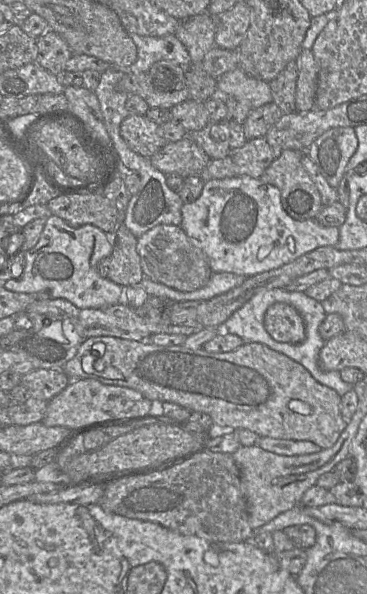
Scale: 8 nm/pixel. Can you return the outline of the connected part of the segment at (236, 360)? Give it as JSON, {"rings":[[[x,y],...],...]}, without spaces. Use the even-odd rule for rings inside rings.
{"rings":[[[109,336],[90,337],[84,339],[78,348],[76,355],[64,365],[62,370],[70,378],[70,382],[71,380],[94,379],[104,384],[127,387],[136,390],[151,401],[171,402],[178,404],[190,411],[206,413],[212,418],[214,425],[218,429],[248,429],[260,435],[261,437],[311,441],[322,449],[329,449],[337,442],[339,436],[347,427],[349,421],[344,419],[341,415],[341,396],[336,391],[317,382],[309,373],[309,371],[300,363],[294,361],[282,353],[270,349],[261,343],[244,343],[244,345],[231,352],[210,353],[203,349],[191,350],[181,345],[159,346],[149,341],[133,341]],[[97,343],[104,343],[106,346],[106,351],[102,357],[96,357],[92,353],[92,347]]]}

